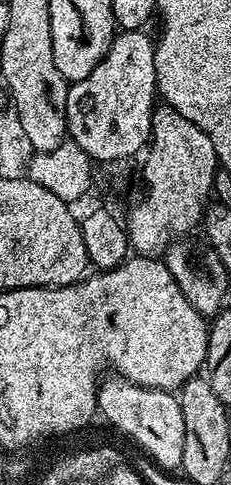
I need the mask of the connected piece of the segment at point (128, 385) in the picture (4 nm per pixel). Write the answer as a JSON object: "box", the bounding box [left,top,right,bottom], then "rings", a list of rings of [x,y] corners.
{"box":[98,378,185,469],"rings":[[[122,378],[104,379],[99,386],[98,411],[119,432],[136,440],[160,468],[182,469],[181,453],[185,451],[185,418],[181,418],[179,397],[174,391],[162,392],[159,388],[142,388]]]}

